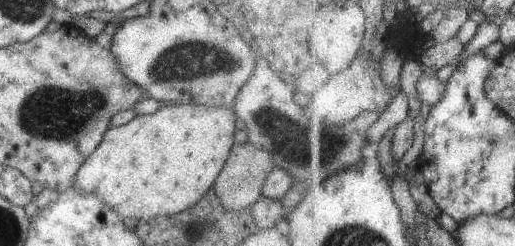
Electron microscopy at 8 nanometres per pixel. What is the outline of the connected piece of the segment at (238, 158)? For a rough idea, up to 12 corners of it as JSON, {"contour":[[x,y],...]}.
{"contour":[[234,145],[212,187],[223,211],[262,197],[271,153]]}

